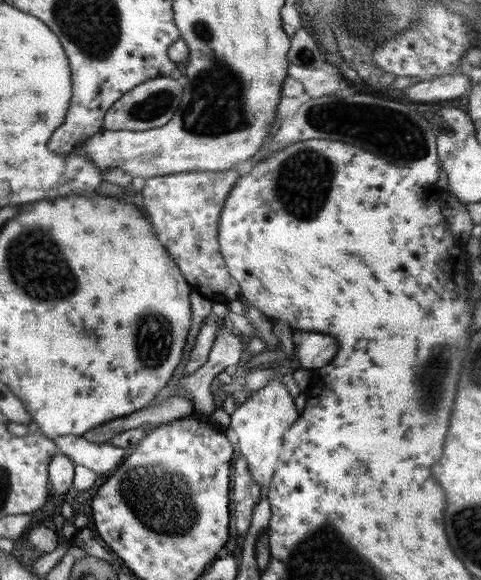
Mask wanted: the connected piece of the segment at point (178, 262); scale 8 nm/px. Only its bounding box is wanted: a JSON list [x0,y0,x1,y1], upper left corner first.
[142,169,241,304]

